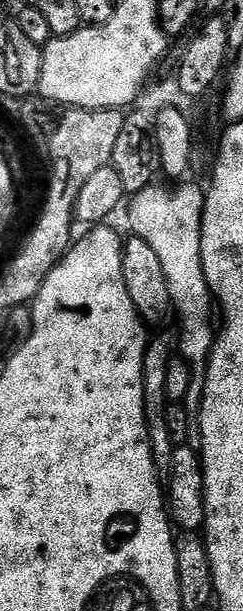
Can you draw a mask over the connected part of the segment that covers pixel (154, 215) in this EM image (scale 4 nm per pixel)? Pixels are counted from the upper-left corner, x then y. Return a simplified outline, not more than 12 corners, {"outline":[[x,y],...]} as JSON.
{"outline":[[152,184],[127,202],[181,324],[165,374],[168,401],[201,438],[199,410],[215,342],[200,254],[206,193]]}

